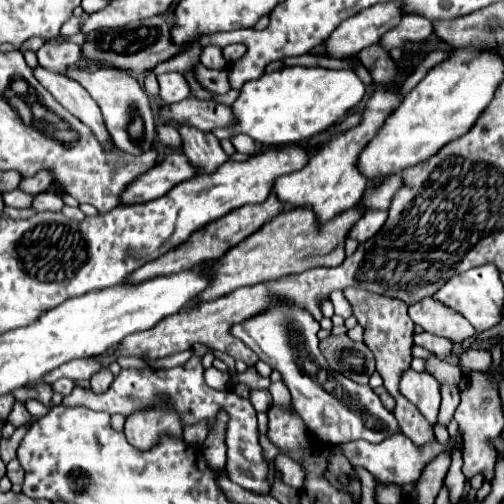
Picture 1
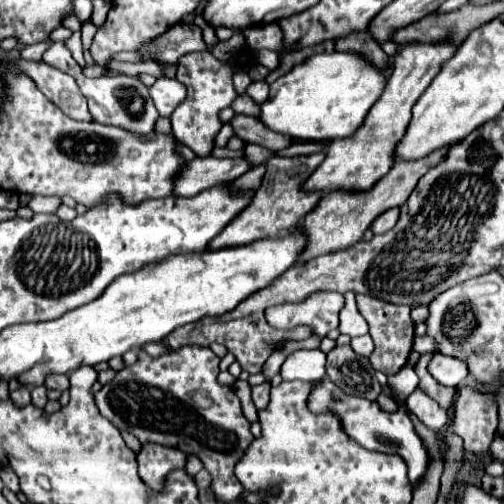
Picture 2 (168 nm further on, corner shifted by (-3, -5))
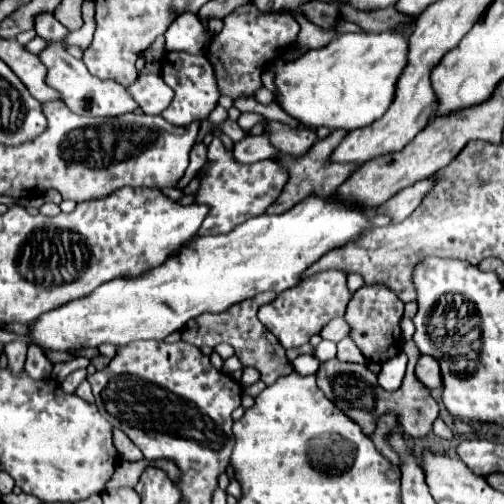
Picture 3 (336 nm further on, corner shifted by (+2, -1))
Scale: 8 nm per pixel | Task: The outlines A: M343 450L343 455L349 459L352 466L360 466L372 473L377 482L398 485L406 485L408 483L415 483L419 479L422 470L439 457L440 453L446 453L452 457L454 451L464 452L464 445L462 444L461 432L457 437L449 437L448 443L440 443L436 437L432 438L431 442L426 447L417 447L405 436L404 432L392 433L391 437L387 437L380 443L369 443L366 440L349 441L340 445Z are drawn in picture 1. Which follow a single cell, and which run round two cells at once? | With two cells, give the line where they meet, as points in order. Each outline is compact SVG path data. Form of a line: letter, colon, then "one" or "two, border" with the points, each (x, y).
A: one

